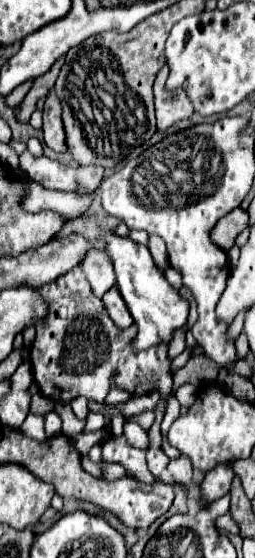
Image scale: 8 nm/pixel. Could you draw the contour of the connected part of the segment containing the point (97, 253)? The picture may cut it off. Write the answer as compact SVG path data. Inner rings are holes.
M89 250L79 266L83 268L85 278L89 280L95 296L101 298L105 290L115 286L115 272L113 272L111 260L101 250Z

